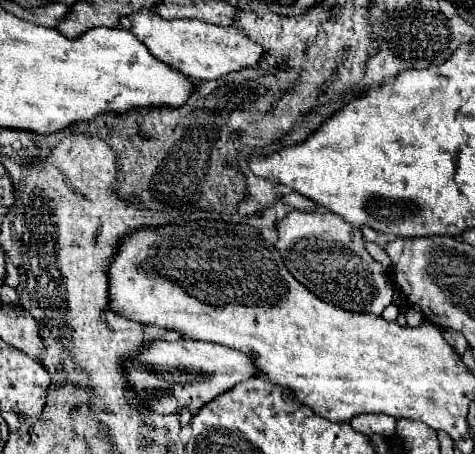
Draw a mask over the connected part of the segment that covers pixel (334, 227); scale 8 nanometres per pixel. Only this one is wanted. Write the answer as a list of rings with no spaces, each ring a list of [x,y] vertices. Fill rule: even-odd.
[[[290,210],[284,220],[276,222],[276,232],[278,238],[274,246],[288,272],[320,300],[350,312],[368,312],[376,316],[394,302],[394,288],[390,286],[390,278],[386,278],[386,270],[364,250],[360,228],[354,228],[342,216],[328,210]]]

